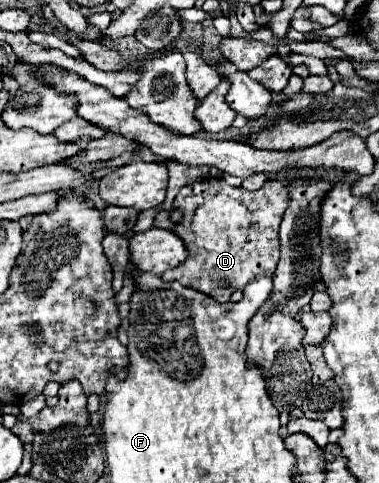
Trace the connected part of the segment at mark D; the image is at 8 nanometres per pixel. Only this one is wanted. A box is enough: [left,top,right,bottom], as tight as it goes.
[154,180,288,302]

